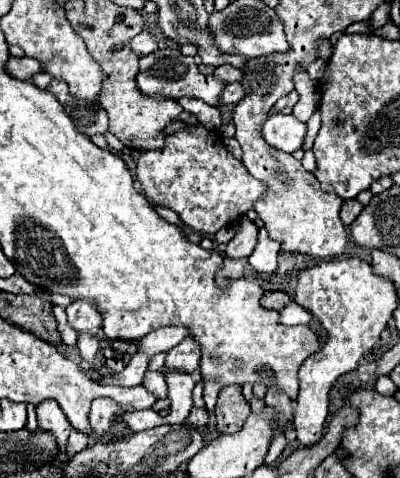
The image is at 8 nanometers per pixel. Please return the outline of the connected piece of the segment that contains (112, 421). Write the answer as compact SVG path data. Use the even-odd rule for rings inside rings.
M98 397L92 401L88 421L94 435L98 435L98 441L118 441L128 429L124 421L124 411L114 399L108 397Z

